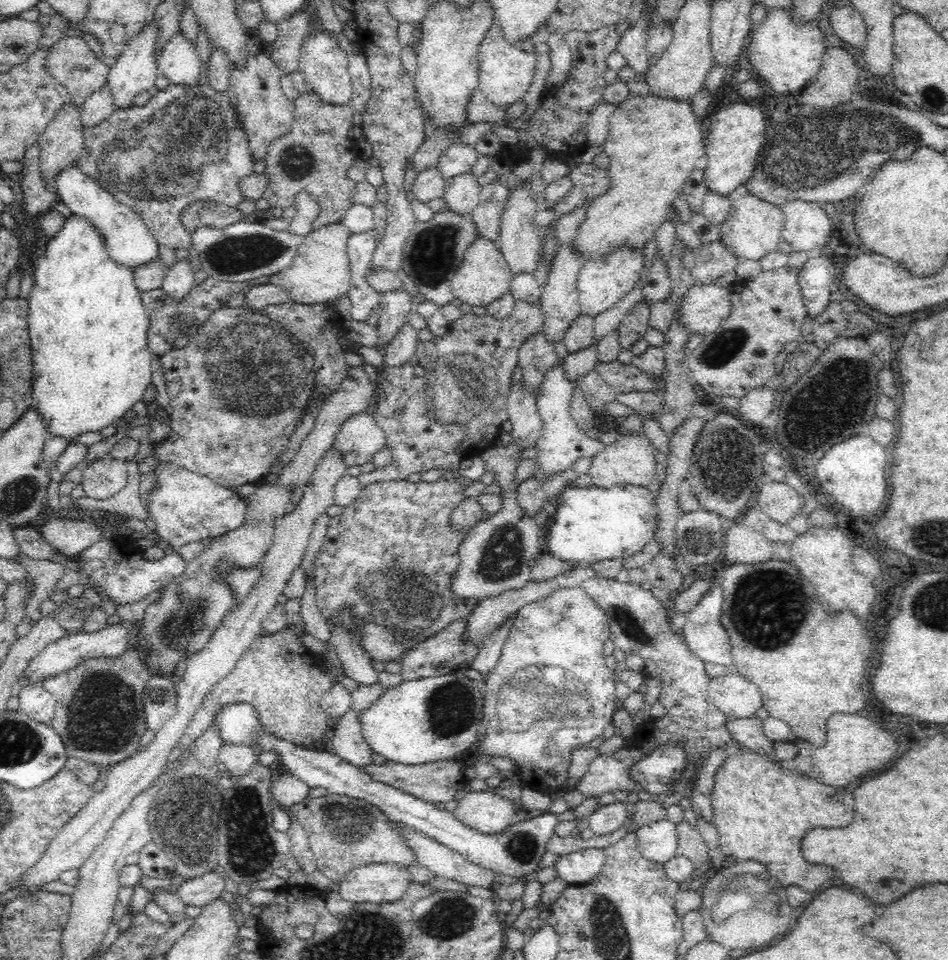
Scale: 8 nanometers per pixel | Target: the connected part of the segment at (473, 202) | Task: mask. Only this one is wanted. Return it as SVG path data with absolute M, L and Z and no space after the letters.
M471 170L445 179L444 202L447 210L470 217L479 203L481 186Z

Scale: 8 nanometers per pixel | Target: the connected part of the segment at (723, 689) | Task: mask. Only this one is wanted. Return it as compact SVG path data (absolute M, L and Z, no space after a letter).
M732 668L727 675L710 679L708 693L711 703L728 718L752 718L763 706L760 689Z

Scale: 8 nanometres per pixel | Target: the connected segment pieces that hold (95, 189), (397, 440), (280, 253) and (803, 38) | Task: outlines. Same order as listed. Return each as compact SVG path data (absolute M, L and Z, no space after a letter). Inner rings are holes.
M77 160L62 168L56 176L56 193L59 200L71 210L71 214L85 218L101 234L110 260L130 269L152 263L158 257L157 240L145 225L145 222L129 206L114 198L93 178L84 174L77 165Z
M516 301L512 314L503 320L498 320L490 315L478 316L473 313L465 314L462 318L460 318L460 320L456 320L456 322L449 324L448 334L446 334L443 338L434 337L432 340L428 340L428 342L419 342L415 354L412 358L410 358L410 360L408 360L408 362L404 362L404 364L400 364L400 366L387 365L377 380L377 392L379 394L379 398L378 402L376 402L377 411L373 418L375 419L376 425L385 432L386 446L391 450L393 459L386 468L376 468L371 473L360 473L357 476L357 479L361 482L361 484L367 485L380 481L404 480L407 479L410 474L414 474L414 472L420 473L425 470L430 470L430 468L439 468L442 472L447 472L443 478L446 479L446 476L448 476L450 480L455 480L454 476L458 476L460 462L480 452L480 442L492 442L492 440L493 442L496 442L498 436L502 432L502 423L509 420L507 412L507 396L510 394L514 368L516 368L519 364L520 348L524 345L524 342L527 342L532 336L535 336L542 331L542 325L543 315L540 302L539 304L534 305L534 303ZM446 354L450 354L450 390L458 390L458 394L450 394L450 398L430 398L430 370L434 370L434 368L432 368L432 364L438 364L438 358L440 358L440 356L446 356ZM458 378L466 378L466 382L470 382L470 386L454 386L454 382L458 382Z
M238 221L218 230L213 226L200 226L191 238L198 252L202 269L208 277L223 282L248 282L261 276L277 274L292 264L298 246L304 237L288 230L276 230L263 222Z
M772 7L766 12L766 18L753 29L747 54L760 80L776 94L798 94L822 70L826 47L824 31L816 22L795 24L789 9Z

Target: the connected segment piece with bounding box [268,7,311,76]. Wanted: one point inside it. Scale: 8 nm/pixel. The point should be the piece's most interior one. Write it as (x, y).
(291, 32)

